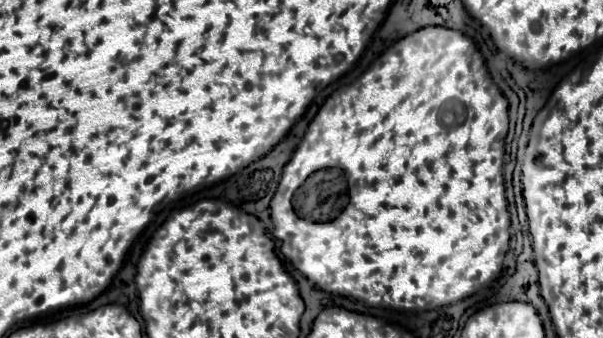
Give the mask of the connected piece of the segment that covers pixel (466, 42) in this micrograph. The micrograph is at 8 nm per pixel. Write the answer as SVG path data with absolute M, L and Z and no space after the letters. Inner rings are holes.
M425 27L425 29L419 29L419 31L415 31L415 33L407 35L407 37L403 37L403 39L397 41L393 47L389 47L389 49L369 67L369 71L363 73L355 83L351 83L351 85L347 85L347 87L343 87L343 89L337 89L337 91L323 103L323 107L319 109L319 113L315 115L315 119L309 123L309 129L307 129L303 141L299 143L299 147L295 149L291 161L285 165L283 177L281 177L279 187L277 187L277 193L275 193L273 199L271 199L271 221L273 221L273 225L275 225L273 235L281 241L281 253L295 265L295 269L299 269L311 283L315 283L315 287L319 287L319 289L323 289L323 291L327 291L327 293L335 293L335 295L343 295L343 297L353 297L353 299L357 299L357 301L365 301L369 307L395 309L395 311L433 311L433 309L437 309L437 307L451 305L451 303L457 303L457 301L461 301L461 299L465 299L465 297L471 297L475 291L479 291L481 287L485 287L487 283L491 283L491 281L499 275L499 271L501 271L501 267L503 267L503 257L505 257L505 253L507 253L507 249L509 249L509 239L511 239L511 235L509 235L509 225L511 225L511 223L509 223L509 211L507 211L507 199L505 199L505 185L503 185L503 155L505 155L505 137L507 137L507 131L509 131L507 99L501 95L499 87L497 87L497 85L493 83L493 79L489 77L487 67L485 67L485 61L483 61L483 55L479 53L479 49L475 47L475 43L473 43L469 37L465 37L461 31L453 31L453 29L445 29L445 27ZM329 167L339 167L339 169L347 171L349 181L351 181L351 203L349 203L347 209L345 209L335 221L331 221L331 223L311 223L311 221L307 221L307 219L299 219L299 217L303 217L303 187L299 187L299 185L303 185L305 177L309 177L311 173L315 173L315 171L319 171L319 169L329 169Z

